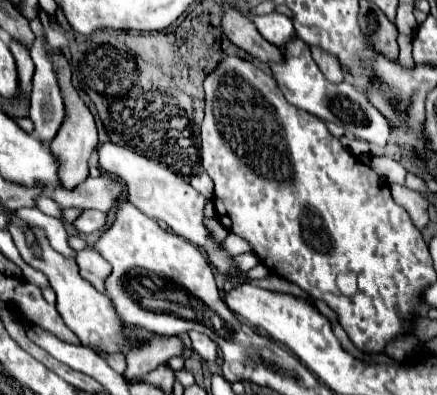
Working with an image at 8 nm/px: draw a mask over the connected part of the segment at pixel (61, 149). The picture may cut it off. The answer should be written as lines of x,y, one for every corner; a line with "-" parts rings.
47,45
47,51
49,51
49,59
51,59
53,67
55,67
55,73
57,73
57,79
59,79
61,91
63,91
63,97
65,97
65,109
67,109
67,117
65,117
59,133
51,141
51,153
59,161
57,175
59,175
61,187
63,189
73,189
73,187
81,185
81,181
85,181
89,177
89,157
93,155
93,151
97,147
97,129
95,129
93,115
89,113
89,109
85,107
85,103
79,99
77,91
71,85
71,71
69,71
67,59
61,53
53,51
51,45

